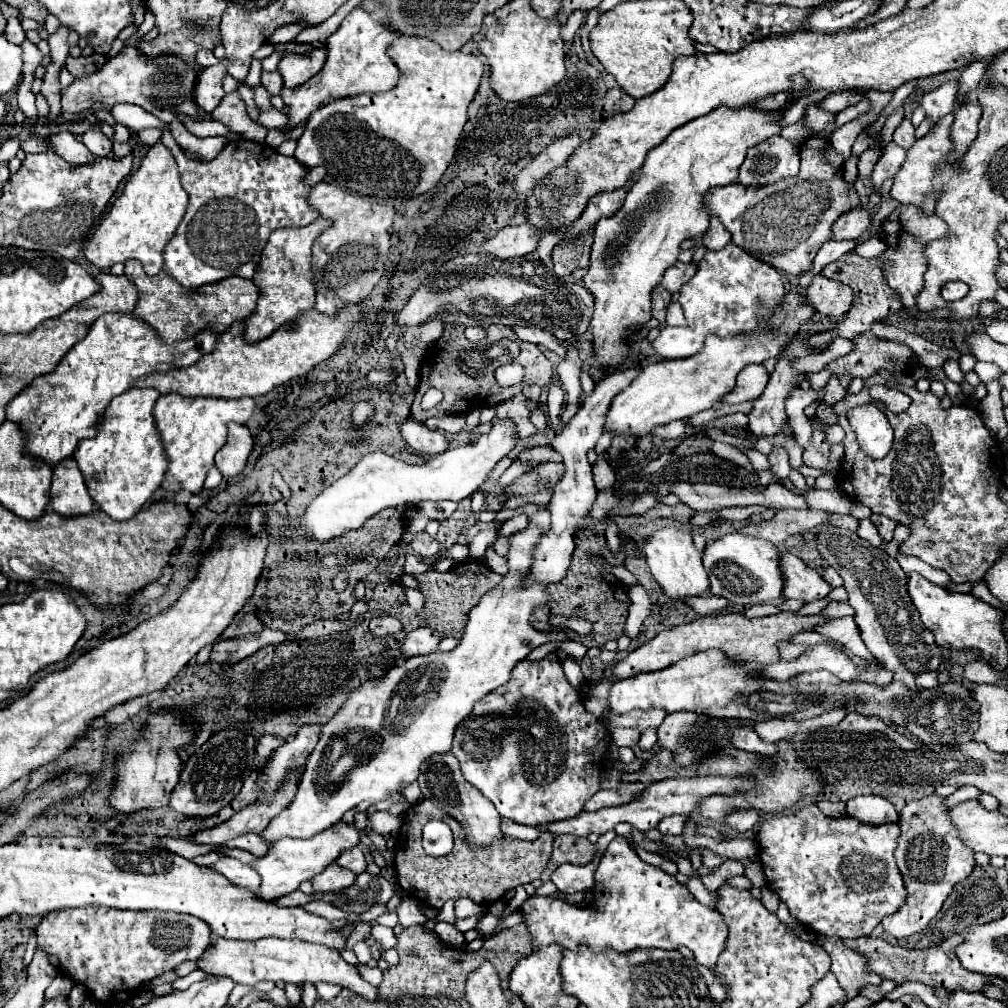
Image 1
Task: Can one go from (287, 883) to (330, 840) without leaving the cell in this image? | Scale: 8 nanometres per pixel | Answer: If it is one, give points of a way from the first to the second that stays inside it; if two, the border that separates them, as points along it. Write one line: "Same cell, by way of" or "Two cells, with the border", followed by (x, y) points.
Same cell, by way of (292, 875), (310, 862)

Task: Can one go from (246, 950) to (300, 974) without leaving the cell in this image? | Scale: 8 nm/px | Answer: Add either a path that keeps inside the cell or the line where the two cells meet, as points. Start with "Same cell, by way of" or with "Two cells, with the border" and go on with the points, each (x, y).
Same cell, by way of (265, 960)

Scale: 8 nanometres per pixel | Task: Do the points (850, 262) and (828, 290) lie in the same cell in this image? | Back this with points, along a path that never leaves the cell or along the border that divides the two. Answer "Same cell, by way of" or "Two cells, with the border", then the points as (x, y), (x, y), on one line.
Two cells, with the border (821, 274), (829, 279), (848, 285), (854, 291), (854, 305), (842, 318)

